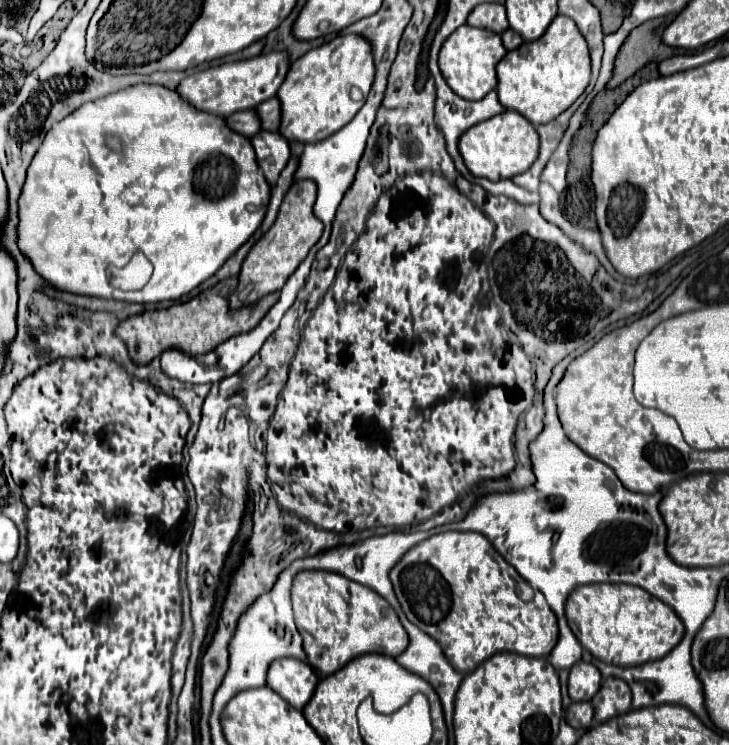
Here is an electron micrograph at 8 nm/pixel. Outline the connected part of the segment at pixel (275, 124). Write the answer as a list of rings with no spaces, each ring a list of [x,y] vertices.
[[[269,98],[263,104],[257,106],[259,118],[261,118],[261,128],[269,132],[277,132],[281,126],[281,104],[277,98]]]

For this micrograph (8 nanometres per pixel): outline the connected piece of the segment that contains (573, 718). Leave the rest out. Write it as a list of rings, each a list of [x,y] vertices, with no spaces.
[[[573,702],[565,712],[565,720],[573,728],[589,728],[591,722],[593,722],[593,706],[591,706],[591,702]]]

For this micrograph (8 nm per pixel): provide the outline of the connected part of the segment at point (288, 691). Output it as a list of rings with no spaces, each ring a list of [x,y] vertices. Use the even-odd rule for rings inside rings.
[[[297,658],[275,660],[269,668],[267,686],[281,694],[293,708],[303,710],[311,700],[319,680],[311,666]]]

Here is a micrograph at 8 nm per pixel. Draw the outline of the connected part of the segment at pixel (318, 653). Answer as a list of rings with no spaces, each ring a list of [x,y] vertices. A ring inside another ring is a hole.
[[[301,572],[293,580],[295,624],[303,636],[303,648],[309,662],[325,676],[341,670],[361,654],[377,652],[397,658],[409,646],[409,636],[399,624],[391,604],[367,586],[361,586],[333,572]]]

